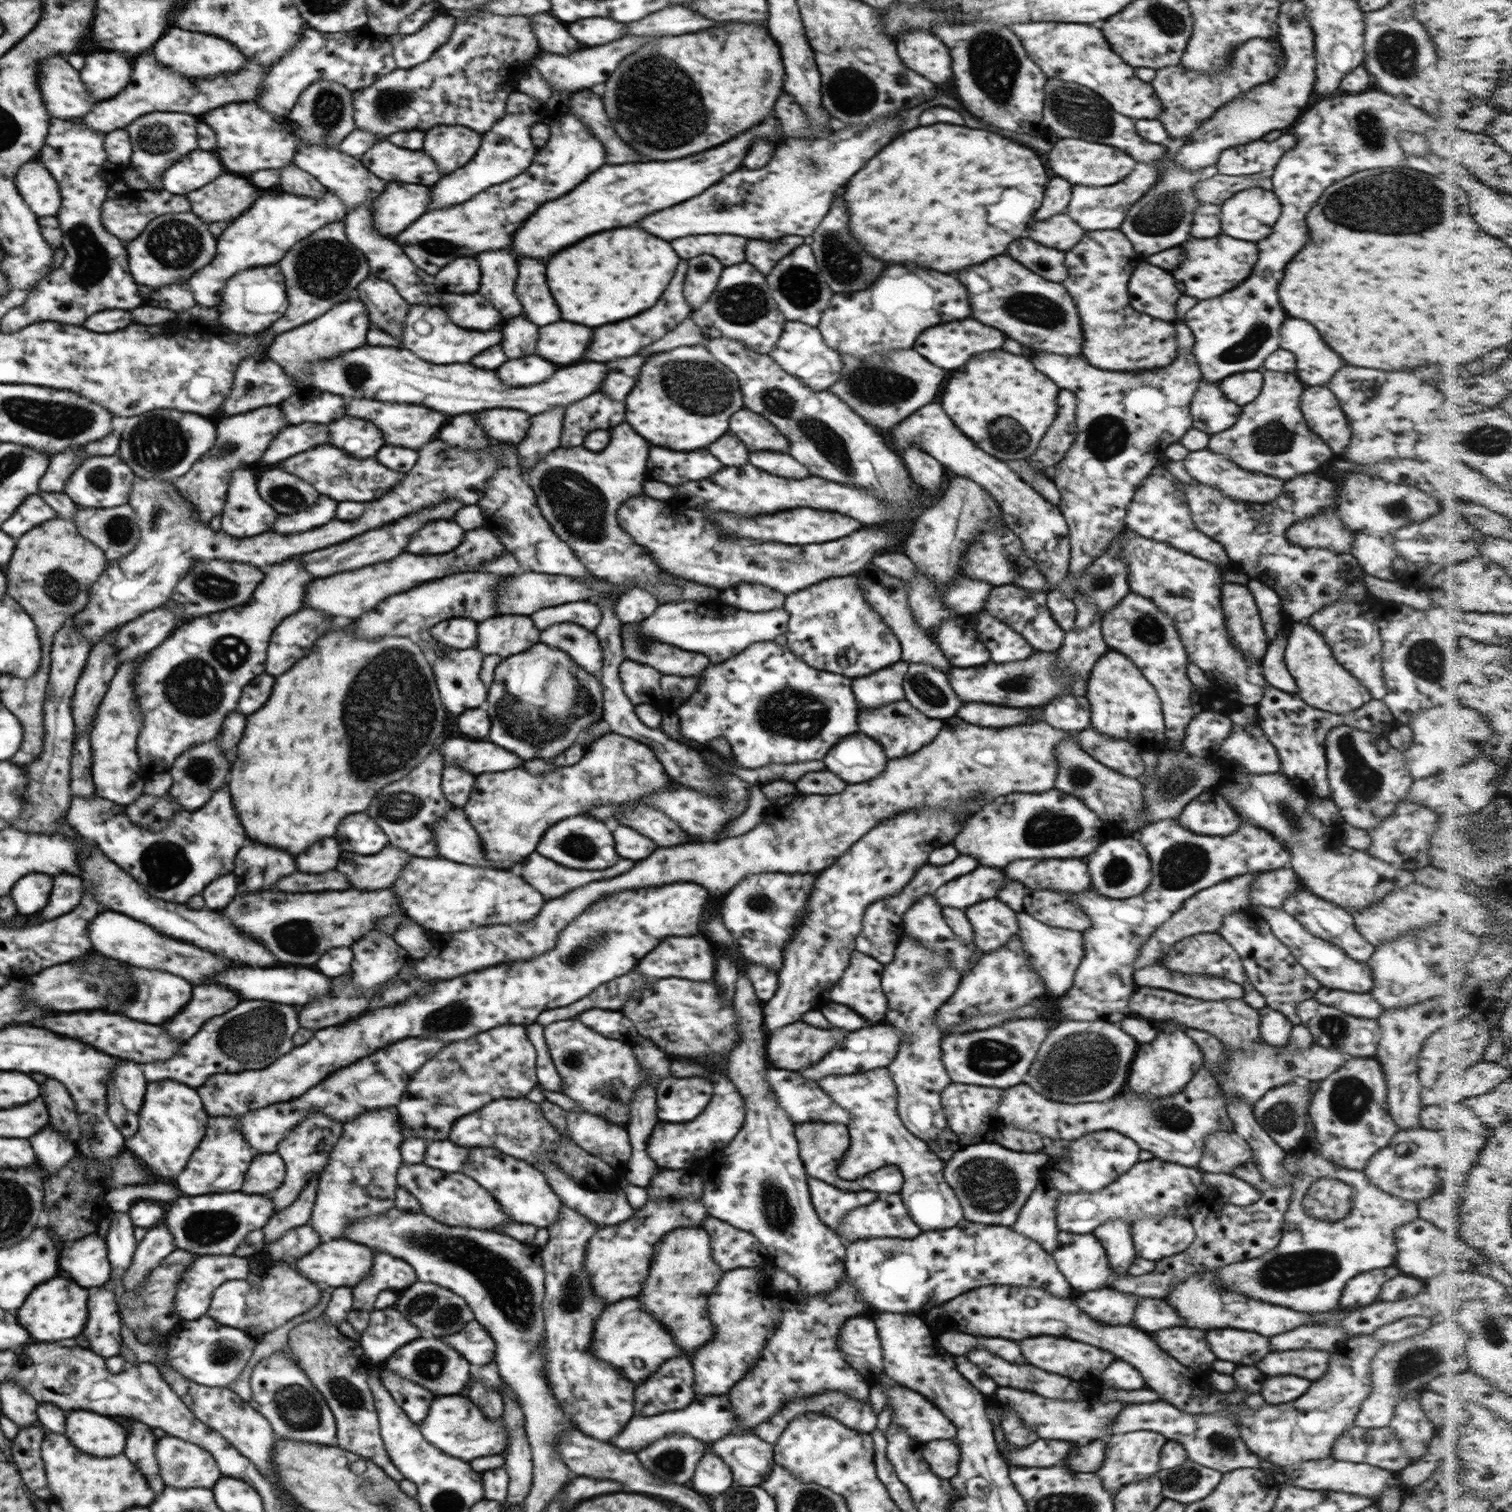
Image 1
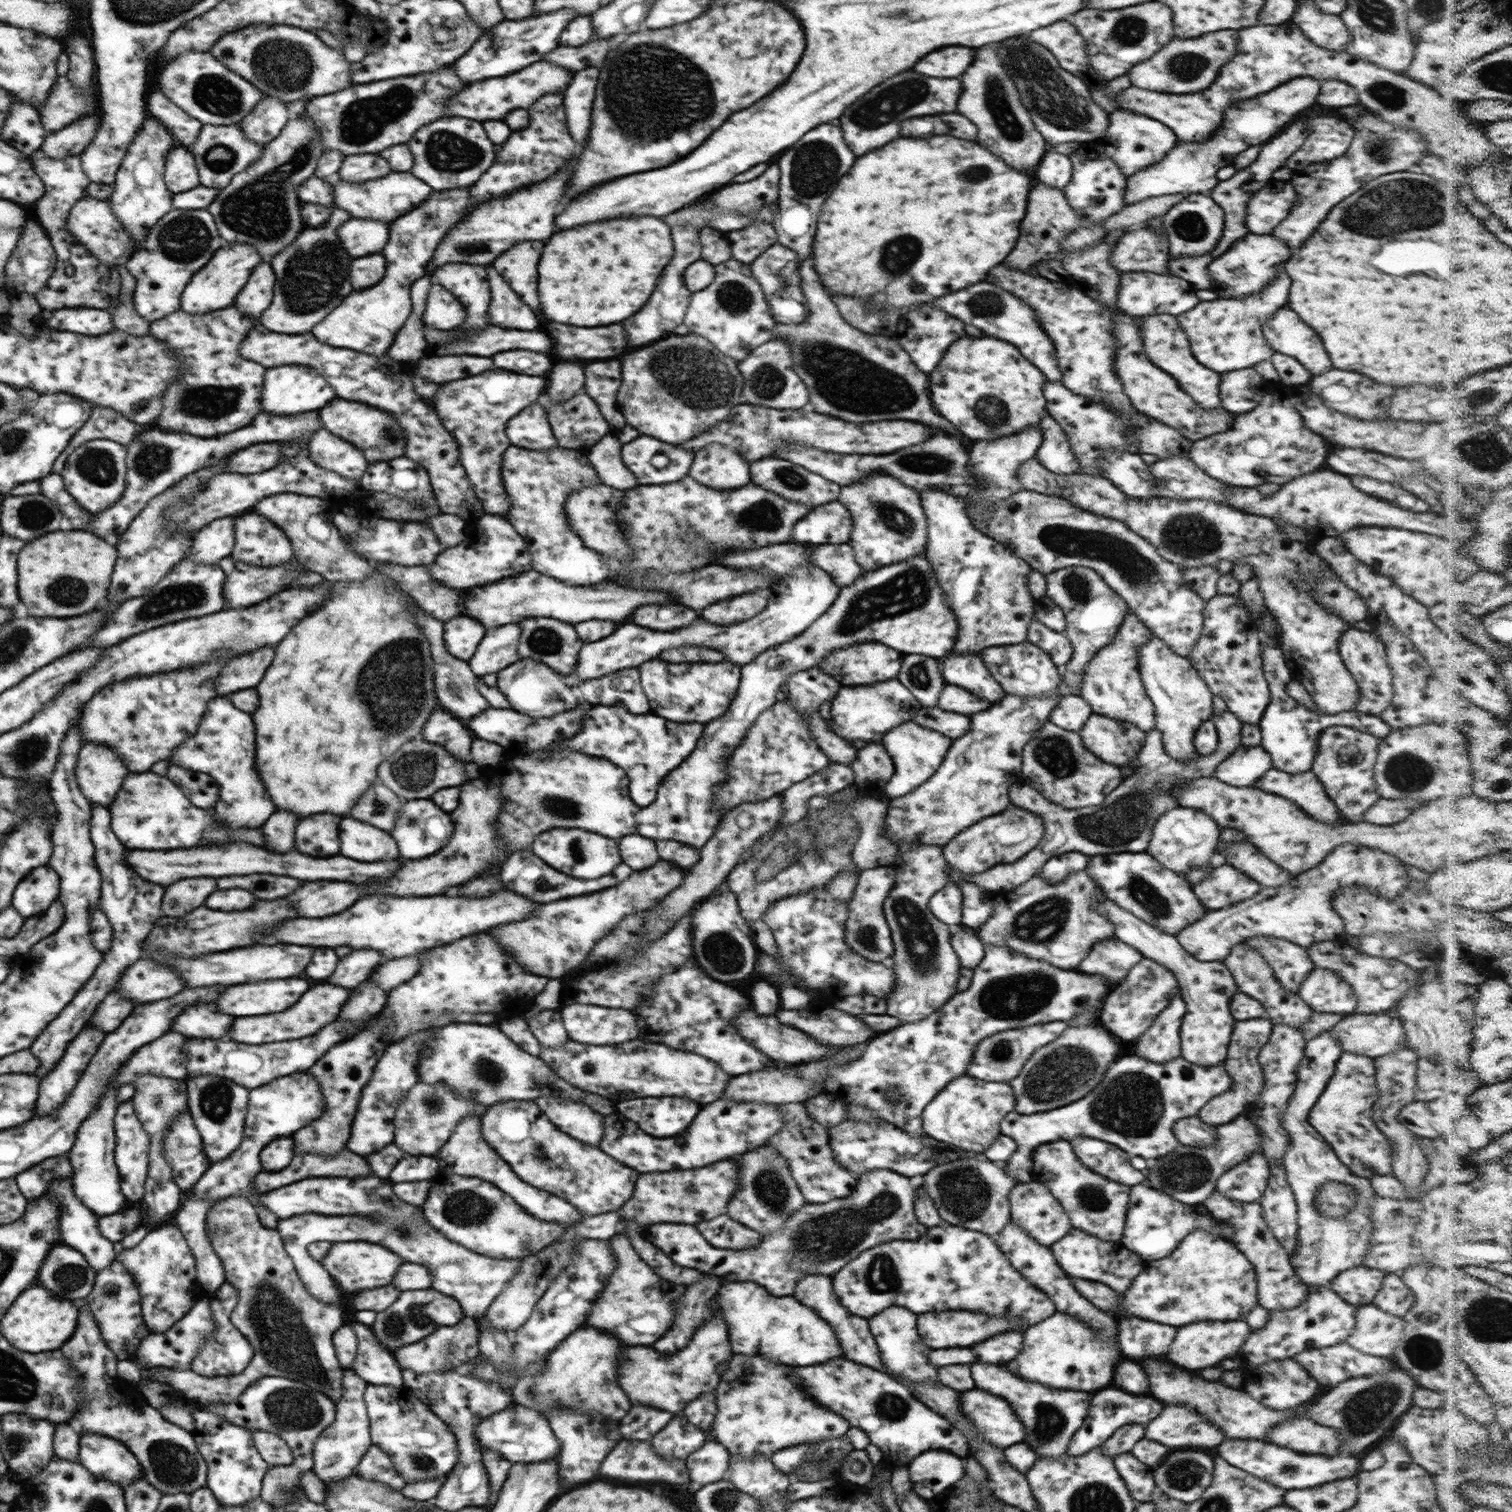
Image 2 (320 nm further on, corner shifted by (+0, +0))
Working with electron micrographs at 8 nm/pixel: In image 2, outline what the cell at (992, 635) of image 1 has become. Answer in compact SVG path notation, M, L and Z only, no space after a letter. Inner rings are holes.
M1028 640L1020 644L990 646L982 650L982 654L979 655L992 677L1000 682L1004 692L1014 694L1018 698L1034 699L1054 696L1058 693L1058 687L1062 685L1061 667L1052 662L1049 654Z

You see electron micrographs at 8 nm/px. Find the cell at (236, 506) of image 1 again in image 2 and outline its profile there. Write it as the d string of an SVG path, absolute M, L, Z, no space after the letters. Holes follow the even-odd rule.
M236 515L223 516L208 523L202 531L196 531L194 546L187 552L186 558L204 564L217 564L231 556L235 546L235 518Z

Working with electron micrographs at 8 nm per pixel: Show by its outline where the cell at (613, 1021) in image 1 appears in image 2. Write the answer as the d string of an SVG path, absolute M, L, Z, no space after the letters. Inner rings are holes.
M570 1004L562 1010L562 1022L572 1041L592 1045L614 1045L638 1038L640 1030L636 1015L632 1010L623 1008L602 1008L590 1004Z

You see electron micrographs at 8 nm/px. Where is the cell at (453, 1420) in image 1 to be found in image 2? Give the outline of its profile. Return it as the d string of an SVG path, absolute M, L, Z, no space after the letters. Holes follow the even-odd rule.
M368 1383L363 1399L369 1416L372 1444L386 1452L396 1472L407 1483L418 1480L432 1480L455 1467L458 1445L450 1427L425 1404L420 1404L412 1392L402 1392L400 1387Z

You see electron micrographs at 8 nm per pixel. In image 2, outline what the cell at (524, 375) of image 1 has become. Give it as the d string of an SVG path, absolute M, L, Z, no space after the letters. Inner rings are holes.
M488 370L466 380L454 380L444 384L436 392L434 408L446 426L446 430L460 444L462 468L473 486L476 496L482 503L485 514L502 515L508 518L511 508L501 477L503 471L503 452L511 445L506 434L508 420L514 418L528 404L539 402L546 388L542 376L524 376L506 370Z

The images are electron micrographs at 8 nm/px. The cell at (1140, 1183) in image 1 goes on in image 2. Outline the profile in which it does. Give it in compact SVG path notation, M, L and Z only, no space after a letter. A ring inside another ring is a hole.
M1033 1181L1016 1184L1016 1188L1012 1188L1010 1192L1009 1203L1012 1214L1009 1224L1018 1225L1020 1229L1024 1229L1038 1244L1049 1247L1074 1228L1062 1205L1042 1184Z

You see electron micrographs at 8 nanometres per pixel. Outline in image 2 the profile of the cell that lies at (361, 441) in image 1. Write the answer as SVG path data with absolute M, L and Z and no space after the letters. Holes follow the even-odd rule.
M326 428L318 429L311 438L306 447L312 460L316 460L316 466L332 470L346 479L361 479L369 463L364 460L360 449L351 442L328 432Z

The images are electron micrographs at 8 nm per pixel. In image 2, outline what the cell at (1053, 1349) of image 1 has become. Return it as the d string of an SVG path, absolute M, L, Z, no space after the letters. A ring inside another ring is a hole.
M1004 1332L1000 1336L992 1336L972 1346L976 1360L984 1360L988 1364L1010 1362L1020 1354L1020 1348L1022 1348L1022 1336L1018 1332Z

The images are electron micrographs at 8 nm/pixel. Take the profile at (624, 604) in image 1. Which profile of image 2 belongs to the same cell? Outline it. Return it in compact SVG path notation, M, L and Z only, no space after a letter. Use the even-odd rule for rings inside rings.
M644 606L638 608L632 616L634 624L640 624L644 628L670 632L676 628L684 628L692 624L698 618L698 614L686 606Z

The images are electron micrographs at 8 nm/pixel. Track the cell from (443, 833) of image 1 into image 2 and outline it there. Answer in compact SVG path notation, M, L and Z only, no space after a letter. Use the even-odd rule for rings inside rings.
M410 799L404 803L404 808L400 816L396 817L392 838L397 842L399 852L404 858L426 858L434 855L442 847L449 843L453 835L454 823L450 814L436 806L436 803L430 799Z

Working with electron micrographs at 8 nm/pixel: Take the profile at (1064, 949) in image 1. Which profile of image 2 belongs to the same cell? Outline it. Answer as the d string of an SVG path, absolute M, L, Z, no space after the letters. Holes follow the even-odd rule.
M1113 937L1096 942L1095 946L1090 948L1088 957L1076 970L1088 975L1100 974L1111 984L1120 985L1130 969L1142 958L1142 954L1136 948Z

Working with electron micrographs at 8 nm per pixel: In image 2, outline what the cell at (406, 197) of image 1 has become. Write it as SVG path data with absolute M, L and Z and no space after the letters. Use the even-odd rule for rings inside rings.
M352 218L340 226L338 240L348 256L358 258L366 254L380 252L388 242L388 224L372 220Z

